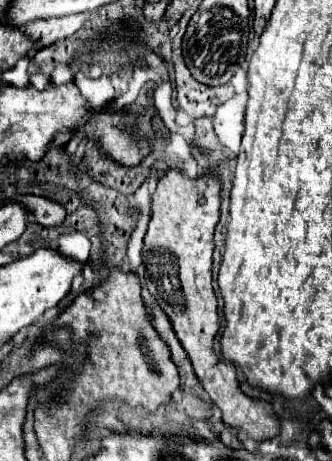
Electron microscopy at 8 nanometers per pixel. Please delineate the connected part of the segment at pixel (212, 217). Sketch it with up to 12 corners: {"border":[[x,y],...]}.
{"border":[[159,178],[145,282],[223,422],[279,436],[215,356],[213,230],[221,178]]}

